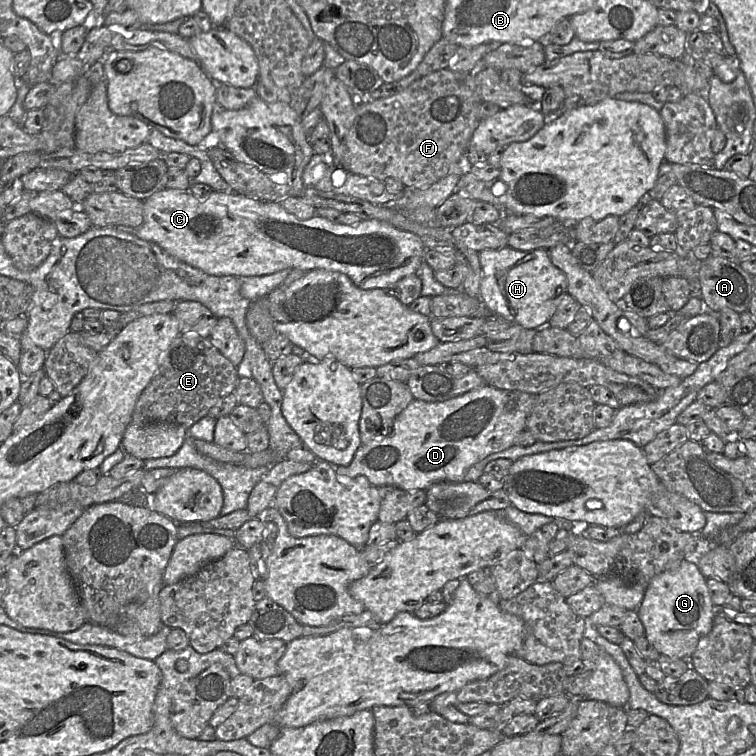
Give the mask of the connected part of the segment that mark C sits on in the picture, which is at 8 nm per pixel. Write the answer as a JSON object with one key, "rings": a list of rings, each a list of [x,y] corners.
{"rings":[[[164,188],[143,200],[143,223],[131,231],[138,238],[158,245],[174,258],[210,275],[246,278],[283,269],[305,272],[321,269],[343,273],[361,289],[386,290],[401,278],[416,274],[426,251],[416,234],[377,219],[348,226],[333,223],[316,213],[312,218],[302,220],[285,210],[279,202],[260,201],[235,192],[212,191],[206,198],[197,198],[189,190]]]}

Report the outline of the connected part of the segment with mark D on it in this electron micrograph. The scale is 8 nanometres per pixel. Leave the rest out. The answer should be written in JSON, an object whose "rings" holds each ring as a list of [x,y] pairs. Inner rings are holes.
{"rings":[[[483,385],[443,402],[415,399],[396,417],[390,434],[362,444],[348,466],[338,466],[340,481],[365,476],[376,487],[393,486],[403,490],[427,490],[438,482],[464,482],[469,468],[493,453],[515,445],[516,437],[526,429],[526,419],[537,395]]]}

